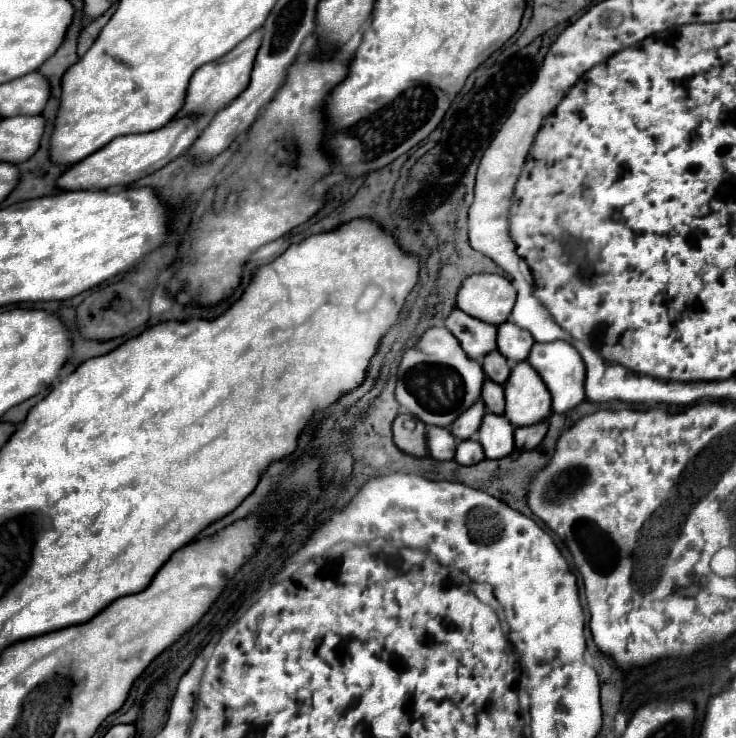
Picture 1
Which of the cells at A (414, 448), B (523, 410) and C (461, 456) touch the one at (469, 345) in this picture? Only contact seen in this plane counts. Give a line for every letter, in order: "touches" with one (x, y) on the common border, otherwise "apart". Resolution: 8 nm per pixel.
A: apart
B: apart
C: apart

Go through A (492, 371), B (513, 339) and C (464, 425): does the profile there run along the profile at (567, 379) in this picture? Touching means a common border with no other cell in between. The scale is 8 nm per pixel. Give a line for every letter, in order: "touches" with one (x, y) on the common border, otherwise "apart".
A: apart
B: touches (529, 350)
C: apart

